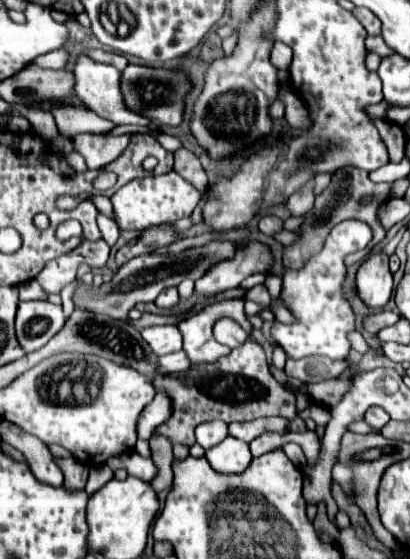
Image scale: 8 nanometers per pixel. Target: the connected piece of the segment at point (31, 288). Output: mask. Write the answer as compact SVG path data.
M29 280L19 286L21 300L47 300L47 292L37 284L37 280Z

